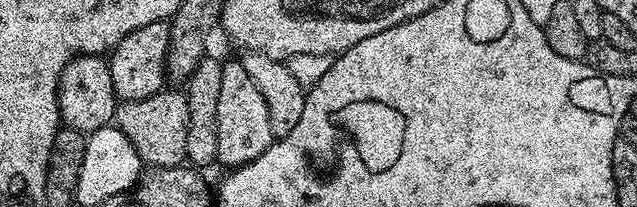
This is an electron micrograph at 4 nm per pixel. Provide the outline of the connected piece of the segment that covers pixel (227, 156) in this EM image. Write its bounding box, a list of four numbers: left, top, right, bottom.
[216,59,273,170]

